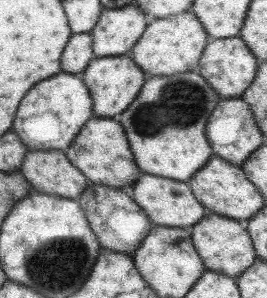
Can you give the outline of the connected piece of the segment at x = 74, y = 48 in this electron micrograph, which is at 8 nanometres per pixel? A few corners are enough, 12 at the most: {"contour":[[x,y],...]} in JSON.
{"contour":[[71,34],[61,71],[79,76],[93,58],[90,34]]}

